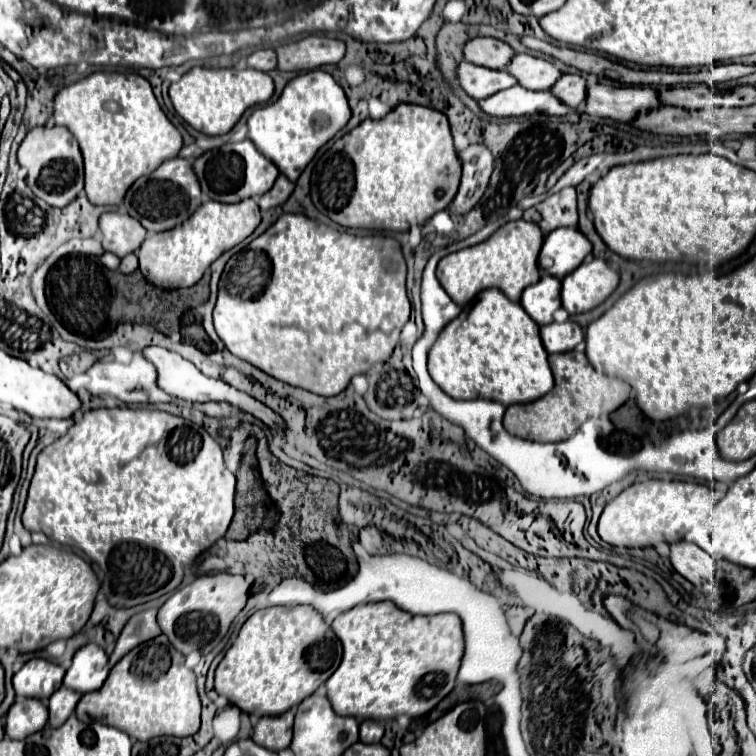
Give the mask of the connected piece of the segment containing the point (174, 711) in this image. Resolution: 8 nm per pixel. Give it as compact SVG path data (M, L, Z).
M164 634L128 652L96 692L84 694L84 714L92 720L116 726L128 732L132 740L150 740L156 736L192 736L200 730L200 698L196 692L196 674L184 666L184 656L170 646Z

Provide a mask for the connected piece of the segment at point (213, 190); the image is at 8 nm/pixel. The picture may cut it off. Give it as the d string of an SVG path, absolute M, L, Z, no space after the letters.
M250 140L226 142L218 150L204 152L194 162L194 172L200 180L202 192L216 202L240 202L250 196L262 196L272 188L280 170L268 158L264 158Z

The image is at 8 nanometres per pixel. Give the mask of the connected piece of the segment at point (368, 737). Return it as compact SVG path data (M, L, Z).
M364 720L360 724L360 742L364 742L364 744L378 744L382 734L384 734L382 726L374 720Z

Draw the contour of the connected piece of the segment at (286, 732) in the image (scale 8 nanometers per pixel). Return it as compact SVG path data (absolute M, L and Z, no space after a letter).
M288 710L280 716L264 716L258 720L252 732L252 740L260 744L262 748L268 750L284 750L290 746L292 740L292 722L294 722L294 712Z

